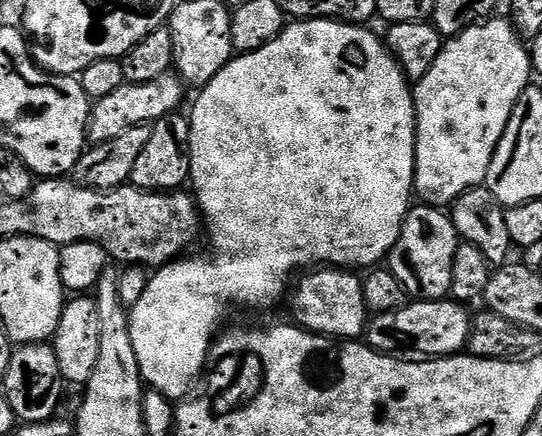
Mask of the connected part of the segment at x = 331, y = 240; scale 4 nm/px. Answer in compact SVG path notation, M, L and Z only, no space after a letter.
M321 17L315 19L296 19L291 23L285 24L284 30L278 34L273 41L266 43L266 47L262 47L253 53L241 53L233 56L226 67L222 67L222 71L218 71L218 75L214 79L210 79L210 83L203 86L199 90L200 93L196 97L196 102L192 105L192 113L190 112L190 167L192 168L192 176L190 178L190 189L196 199L196 204L202 214L202 225L206 230L206 237L212 240L212 250L209 251L208 257L192 257L193 255L184 255L179 259L167 264L159 266L149 276L146 292L142 294L142 299L138 299L138 303L130 311L128 318L128 326L130 327L130 339L134 343L134 355L138 355L138 367L140 375L144 378L145 386L149 390L156 390L161 395L169 399L184 399L193 392L192 388L196 385L196 380L205 372L208 365L208 353L211 351L213 344L221 332L220 324L224 321L224 316L228 313L228 305L249 305L252 309L272 309L276 305L276 300L287 294L288 280L292 277L292 272L295 269L299 271L312 271L317 267L339 267L349 271L368 271L373 267L379 266L381 262L387 258L392 252L394 243L398 243L398 235L402 231L402 223L406 219L408 210L414 201L414 186L416 184L416 98L414 96L413 86L410 84L407 77L404 75L404 70L400 68L400 64L393 57L391 49L376 33L371 33L368 27L364 25L350 25L347 21L327 21Z

